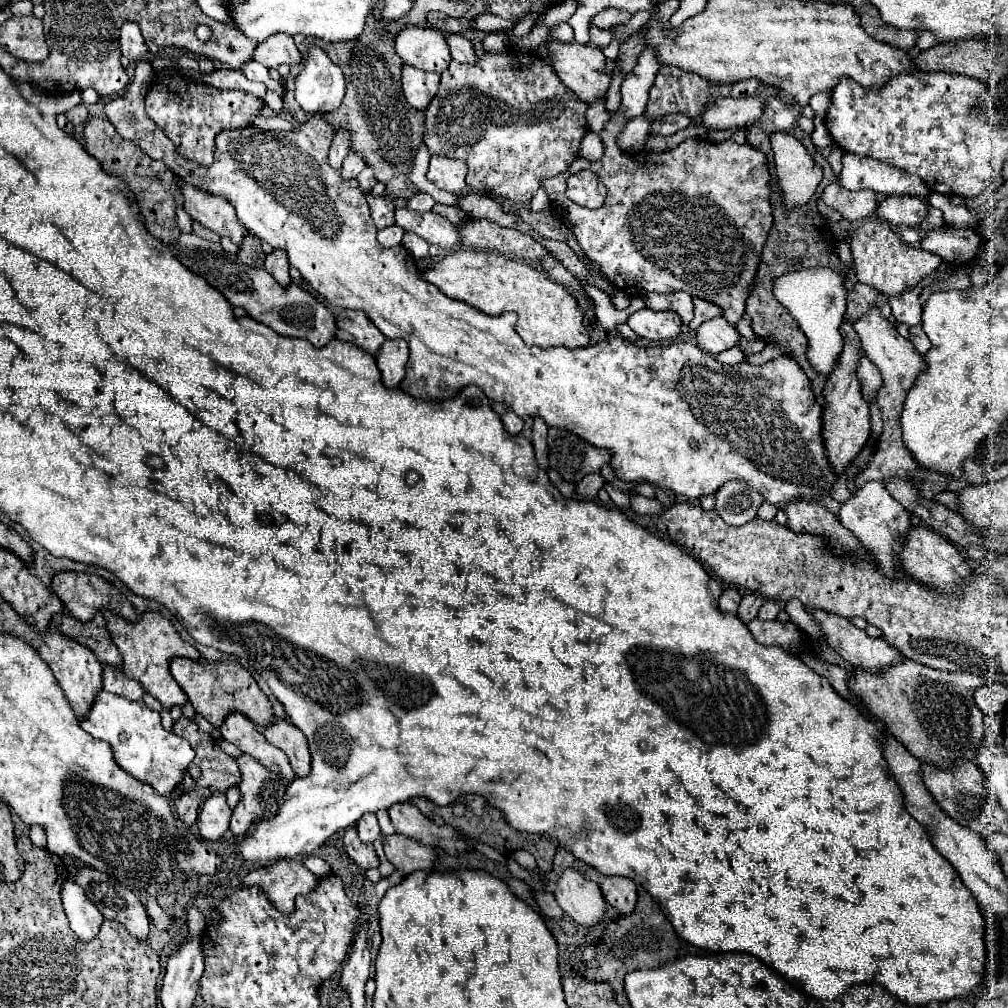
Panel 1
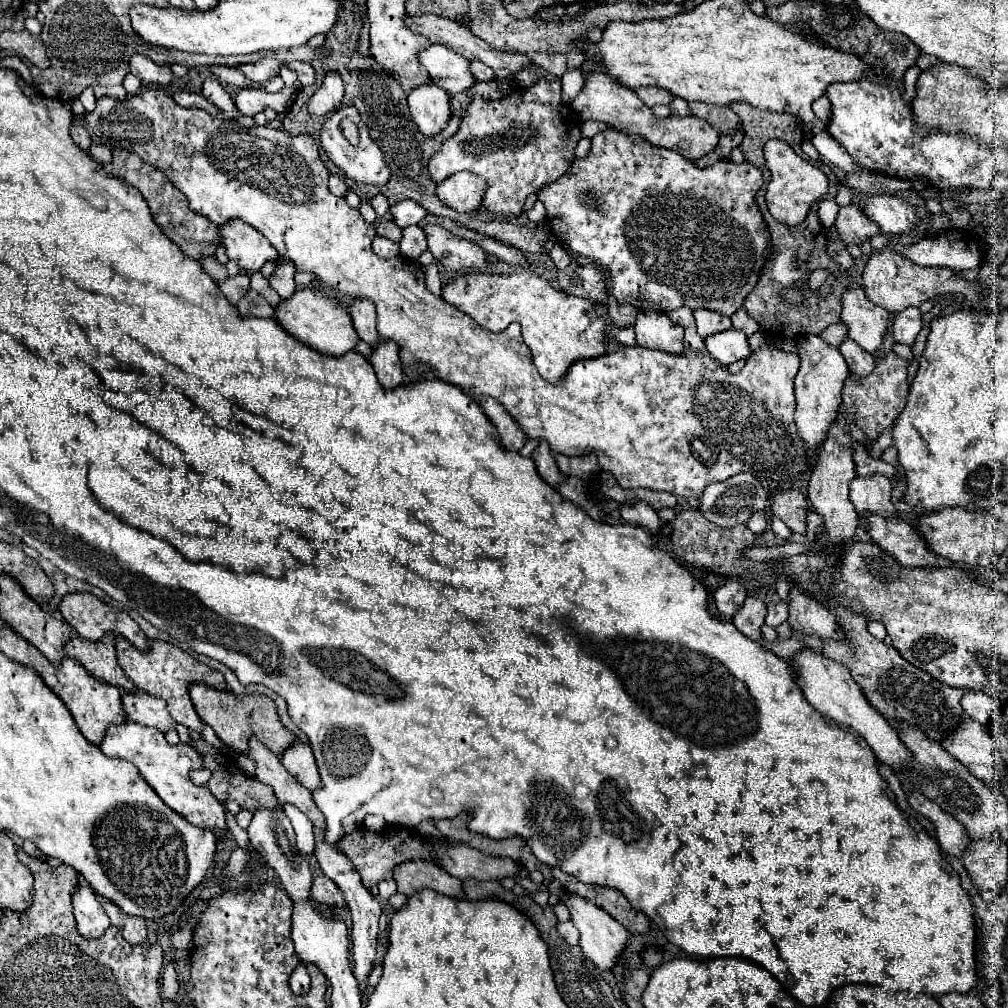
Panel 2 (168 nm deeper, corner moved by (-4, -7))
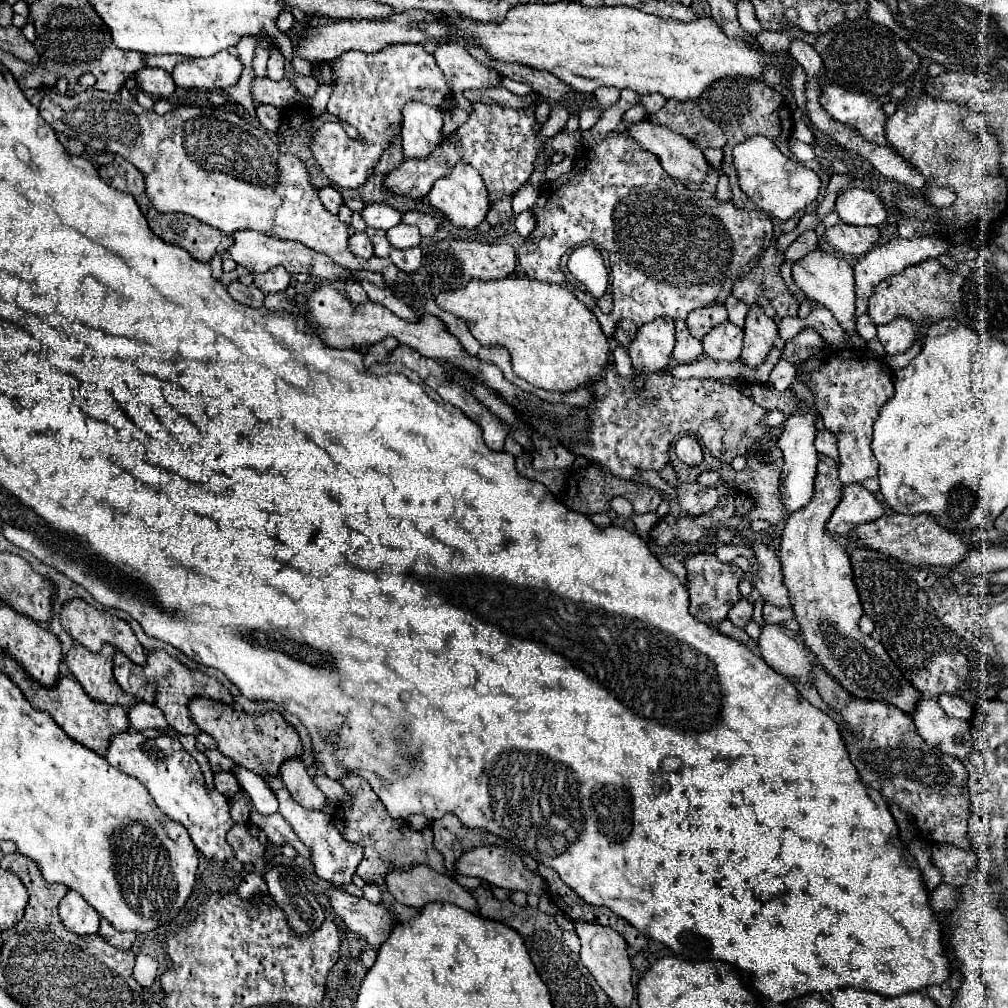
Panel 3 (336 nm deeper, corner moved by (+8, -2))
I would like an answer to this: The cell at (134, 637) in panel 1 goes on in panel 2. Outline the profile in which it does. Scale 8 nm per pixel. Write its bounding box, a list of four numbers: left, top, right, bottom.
[116,636,226,732]

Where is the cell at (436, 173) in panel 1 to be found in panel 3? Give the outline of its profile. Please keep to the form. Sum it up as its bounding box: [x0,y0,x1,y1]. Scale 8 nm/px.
[428,165,490,229]

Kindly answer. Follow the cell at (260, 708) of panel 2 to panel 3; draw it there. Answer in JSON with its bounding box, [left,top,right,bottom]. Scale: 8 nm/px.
[188,697,302,775]

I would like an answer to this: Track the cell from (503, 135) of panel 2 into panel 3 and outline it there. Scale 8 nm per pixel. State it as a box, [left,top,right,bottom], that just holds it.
[384,103,544,205]

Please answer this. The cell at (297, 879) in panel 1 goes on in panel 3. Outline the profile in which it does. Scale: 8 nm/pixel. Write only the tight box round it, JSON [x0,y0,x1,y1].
[326,887,394,945]

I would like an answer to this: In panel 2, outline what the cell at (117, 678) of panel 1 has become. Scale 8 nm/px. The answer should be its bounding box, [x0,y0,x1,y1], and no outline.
[122,692,176,734]

